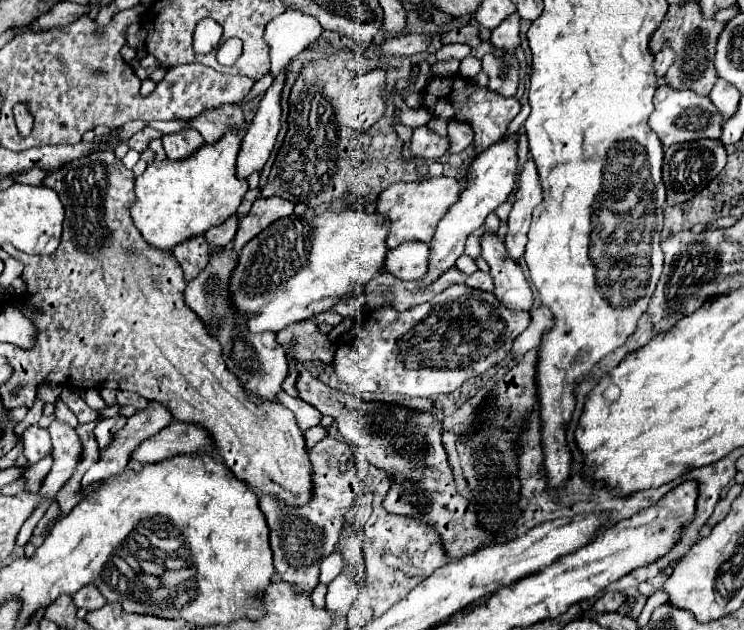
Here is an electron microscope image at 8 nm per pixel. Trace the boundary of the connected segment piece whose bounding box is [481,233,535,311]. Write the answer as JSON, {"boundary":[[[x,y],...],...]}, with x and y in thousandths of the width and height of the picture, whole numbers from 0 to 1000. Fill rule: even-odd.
{"boundary":[[[652,370],[647,379],[647,405],[657,417],[657,437],[665,446],[663,468],[671,481],[687,494],[714,494],[716,462],[695,417],[681,405],[679,389],[668,379],[665,370]]]}

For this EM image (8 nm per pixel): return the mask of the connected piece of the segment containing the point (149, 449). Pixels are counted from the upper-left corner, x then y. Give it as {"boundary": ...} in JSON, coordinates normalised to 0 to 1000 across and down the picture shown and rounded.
{"boundary":[[[233,668],[211,690],[190,700],[190,706],[181,710],[181,716],[176,719],[176,729],[187,735],[208,735],[233,725],[238,719],[265,719],[265,716],[286,716],[281,690],[265,675]]]}

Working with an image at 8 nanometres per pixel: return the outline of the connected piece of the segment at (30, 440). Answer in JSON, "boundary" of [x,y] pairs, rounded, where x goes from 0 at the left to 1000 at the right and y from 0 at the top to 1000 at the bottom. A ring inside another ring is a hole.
{"boundary":[[[39,678],[39,681],[31,687],[31,700],[34,700],[34,716],[31,716],[31,722],[36,725],[36,732],[39,732],[42,738],[50,735],[52,729],[58,729],[60,722],[69,722],[69,716],[71,716],[71,706],[69,706],[69,697],[66,697],[63,681]]]}

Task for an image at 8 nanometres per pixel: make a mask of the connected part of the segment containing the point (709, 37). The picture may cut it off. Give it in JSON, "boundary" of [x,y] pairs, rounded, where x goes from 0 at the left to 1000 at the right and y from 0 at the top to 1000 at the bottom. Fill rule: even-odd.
{"boundary":[[[921,2],[915,8],[899,8],[891,37],[875,59],[875,81],[886,84],[894,68],[907,81],[907,97],[894,119],[894,132],[905,141],[929,141],[937,151],[953,151],[958,132],[964,129],[961,113],[961,71],[974,46],[974,37],[958,37],[942,24],[937,2]]]}

